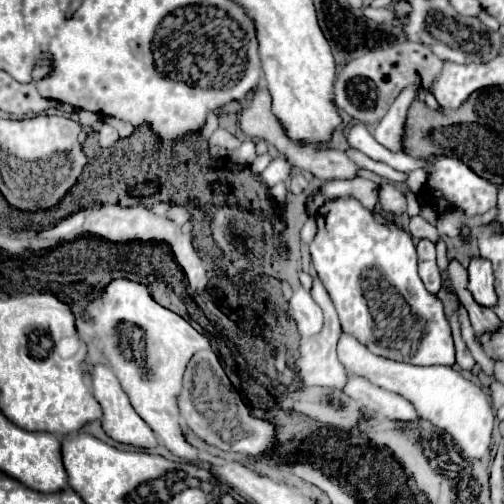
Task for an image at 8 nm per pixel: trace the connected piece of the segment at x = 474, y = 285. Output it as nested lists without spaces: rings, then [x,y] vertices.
[[[473,258],[469,264],[469,290],[473,294],[473,298],[481,304],[481,306],[495,306],[497,302],[497,294],[493,290],[493,270],[491,270],[491,262],[483,260],[483,258]]]

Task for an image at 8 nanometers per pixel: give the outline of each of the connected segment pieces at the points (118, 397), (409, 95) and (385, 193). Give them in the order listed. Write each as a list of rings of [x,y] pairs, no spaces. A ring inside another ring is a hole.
[[[95,364],[91,370],[91,380],[93,380],[93,394],[97,398],[97,402],[103,408],[103,418],[101,418],[101,426],[107,432],[107,436],[111,436],[117,442],[123,444],[131,444],[131,446],[139,446],[139,448],[155,448],[155,434],[151,434],[151,428],[139,418],[139,414],[135,414],[135,410],[131,410],[131,404],[127,402],[127,394],[123,394],[119,380],[115,378],[115,374],[103,366],[103,364]]]
[[[411,84],[407,86],[391,104],[389,112],[383,116],[383,120],[379,122],[377,130],[375,130],[375,140],[379,144],[383,144],[385,148],[393,150],[393,152],[401,152],[401,142],[403,142],[403,126],[405,126],[405,116],[407,110],[411,106],[411,102],[415,100],[417,94],[417,86]]]
[[[393,182],[381,184],[379,186],[379,206],[385,214],[391,214],[391,216],[405,214],[405,210],[407,210],[405,192],[401,188],[397,188]]]

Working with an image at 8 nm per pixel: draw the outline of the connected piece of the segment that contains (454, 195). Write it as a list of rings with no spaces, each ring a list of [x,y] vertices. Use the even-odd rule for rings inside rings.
[[[439,154],[425,160],[423,170],[427,172],[427,184],[423,188],[421,198],[437,214],[443,214],[447,210],[461,210],[465,216],[475,216],[475,214],[485,214],[497,204],[497,186],[475,174],[463,160]]]

